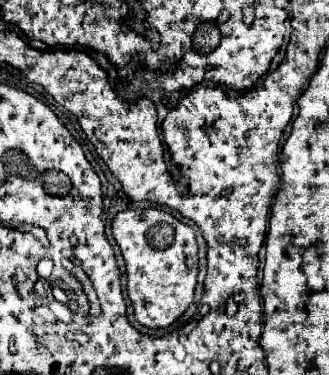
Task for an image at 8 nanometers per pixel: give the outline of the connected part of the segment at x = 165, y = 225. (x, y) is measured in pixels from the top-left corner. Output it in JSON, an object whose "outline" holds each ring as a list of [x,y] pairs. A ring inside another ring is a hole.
{"outline":[[[129,209],[117,213],[111,231],[127,265],[127,293],[135,319],[151,329],[169,327],[193,303],[199,263],[193,229],[161,209]]]}

